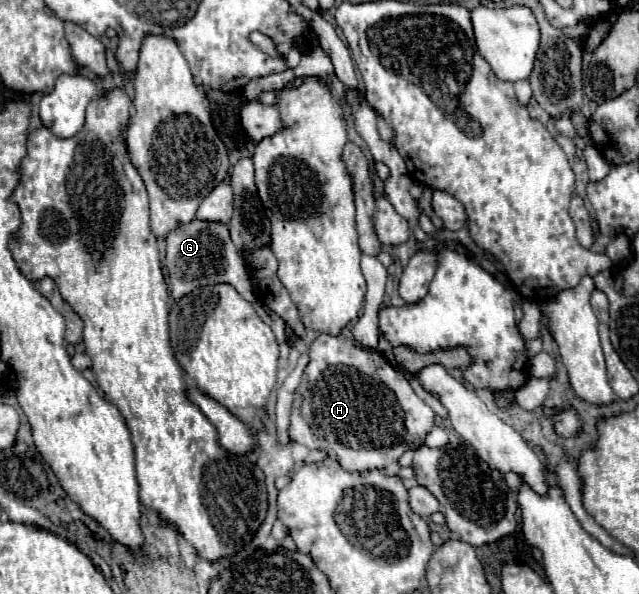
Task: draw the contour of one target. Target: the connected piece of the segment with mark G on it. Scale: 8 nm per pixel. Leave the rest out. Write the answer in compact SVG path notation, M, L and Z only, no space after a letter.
M193 220L189 224L179 224L173 232L167 234L167 254L165 254L165 268L169 276L169 288L175 300L181 300L183 296L191 294L195 288L209 286L209 284L231 284L237 288L237 292L249 300L255 302L253 284L251 284L251 272L243 260L243 256L237 252L229 238L229 228L221 222L203 222Z

